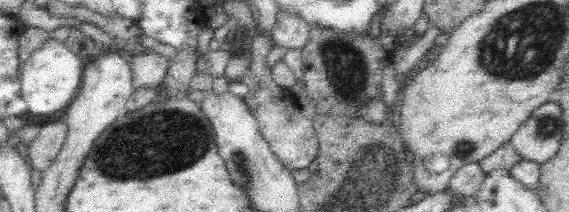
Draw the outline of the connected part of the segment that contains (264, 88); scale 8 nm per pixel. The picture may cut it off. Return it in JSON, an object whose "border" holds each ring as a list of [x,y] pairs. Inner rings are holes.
{"border":[[[255,36],[251,38],[251,44],[246,51],[251,58],[251,66],[239,79],[248,87],[248,93],[243,99],[249,112],[257,119],[260,133],[269,143],[273,154],[283,163],[283,166],[290,171],[308,168],[318,152],[318,138],[312,119],[307,119],[300,112],[294,103],[292,94],[273,79],[272,66],[268,64],[271,46],[270,37]]]}

